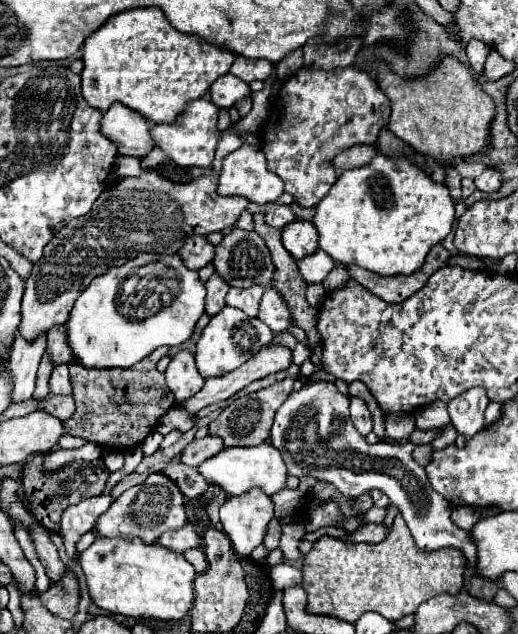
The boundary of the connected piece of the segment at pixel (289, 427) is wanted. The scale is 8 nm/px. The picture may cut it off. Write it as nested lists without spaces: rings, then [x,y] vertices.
[[[315,381],[315,383],[307,383],[301,391],[293,391],[275,413],[275,423],[271,429],[271,443],[273,443],[273,447],[277,447],[281,451],[289,475],[297,475],[297,477],[309,475],[309,477],[315,477],[317,481],[331,483],[345,497],[359,497],[371,489],[383,491],[389,497],[389,501],[401,509],[401,515],[415,539],[415,545],[420,550],[433,551],[453,546],[455,549],[463,551],[463,555],[467,557],[469,571],[471,573],[475,571],[477,549],[473,547],[471,535],[467,535],[467,531],[463,531],[451,523],[451,519],[449,519],[451,505],[445,503],[445,499],[437,491],[433,491],[425,469],[413,461],[411,453],[415,449],[415,443],[407,441],[405,445],[391,445],[387,441],[379,441],[375,445],[369,445],[361,435],[357,435],[357,431],[353,431],[353,423],[349,419],[349,397],[339,393],[333,383]]]

